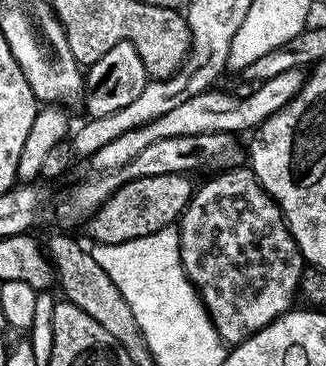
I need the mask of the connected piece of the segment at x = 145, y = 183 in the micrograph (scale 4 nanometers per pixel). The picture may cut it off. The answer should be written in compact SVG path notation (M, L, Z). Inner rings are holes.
M167 174L123 182L88 219L86 229L91 241L101 246L122 244L173 225L192 199L194 185L190 179L188 174Z

